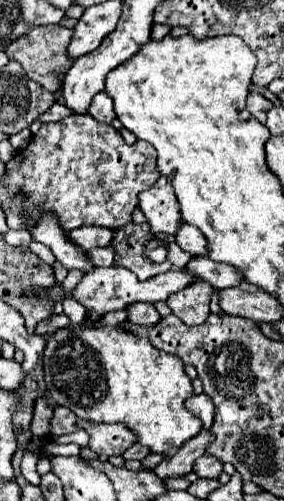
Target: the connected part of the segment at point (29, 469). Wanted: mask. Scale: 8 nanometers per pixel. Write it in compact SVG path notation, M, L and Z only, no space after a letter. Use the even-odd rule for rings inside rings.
M26 452L22 458L21 462L21 473L30 483L33 485L40 484L40 475L37 473L36 465L39 457L32 452Z

